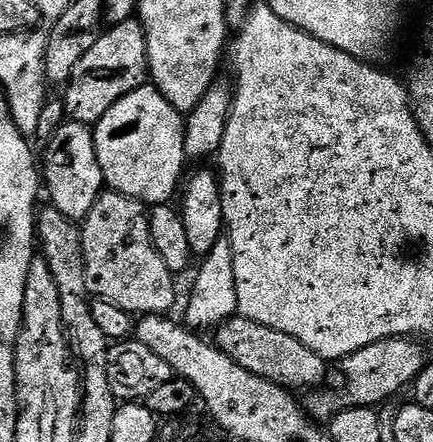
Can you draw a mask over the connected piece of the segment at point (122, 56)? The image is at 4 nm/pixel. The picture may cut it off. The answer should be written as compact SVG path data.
M141 21L121 22L103 29L96 44L84 52L84 57L80 59L80 64L76 64L70 81L64 87L66 117L71 122L97 124L104 112L116 104L116 100L147 85L149 77L148 40Z

